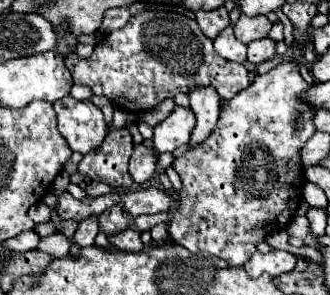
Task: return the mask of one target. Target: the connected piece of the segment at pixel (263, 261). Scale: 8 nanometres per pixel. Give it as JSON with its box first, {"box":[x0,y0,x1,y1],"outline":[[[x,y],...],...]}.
{"box":[245,251,295,279],"outline":[[[271,251],[271,253],[255,253],[247,263],[245,271],[249,277],[257,279],[261,273],[269,273],[271,277],[277,277],[281,273],[287,273],[295,267],[295,255],[287,251]]]}

